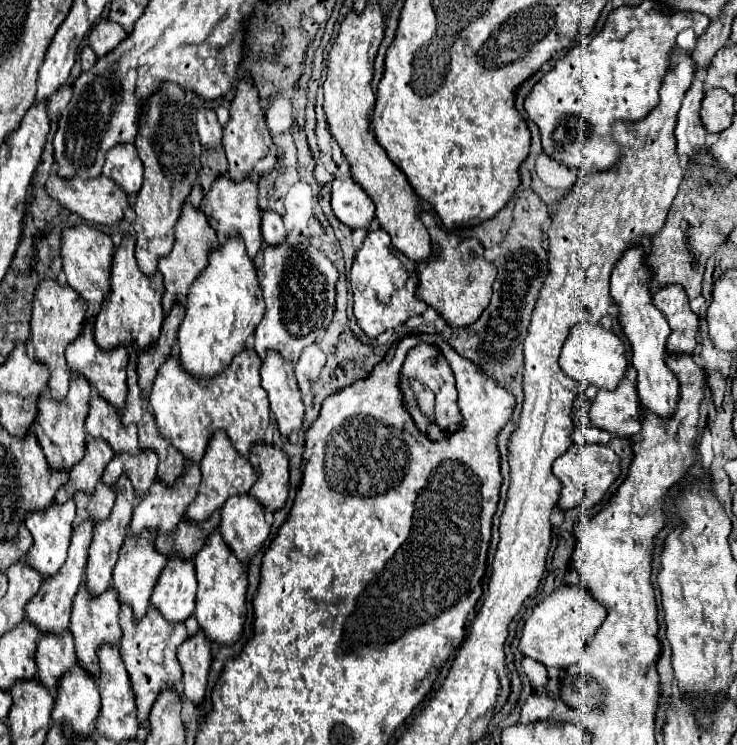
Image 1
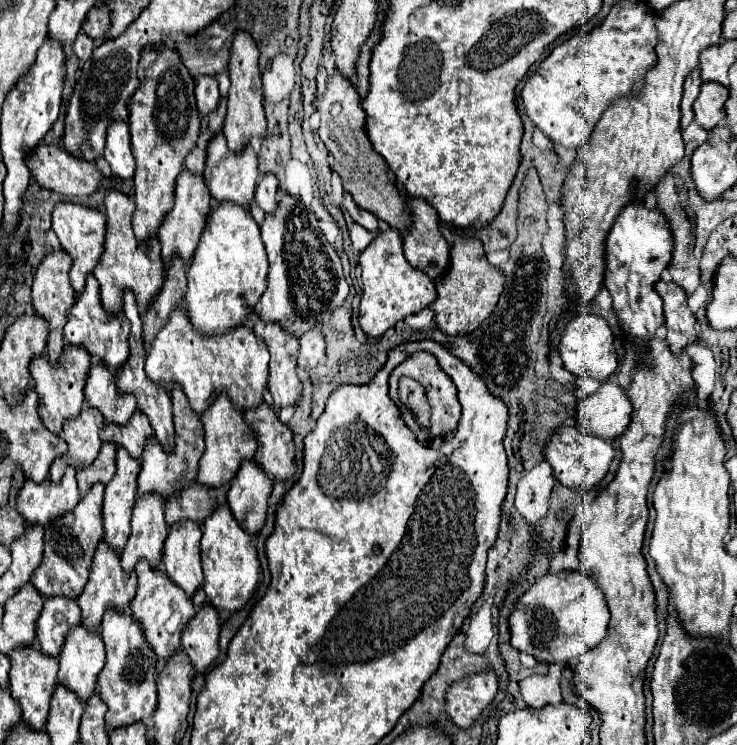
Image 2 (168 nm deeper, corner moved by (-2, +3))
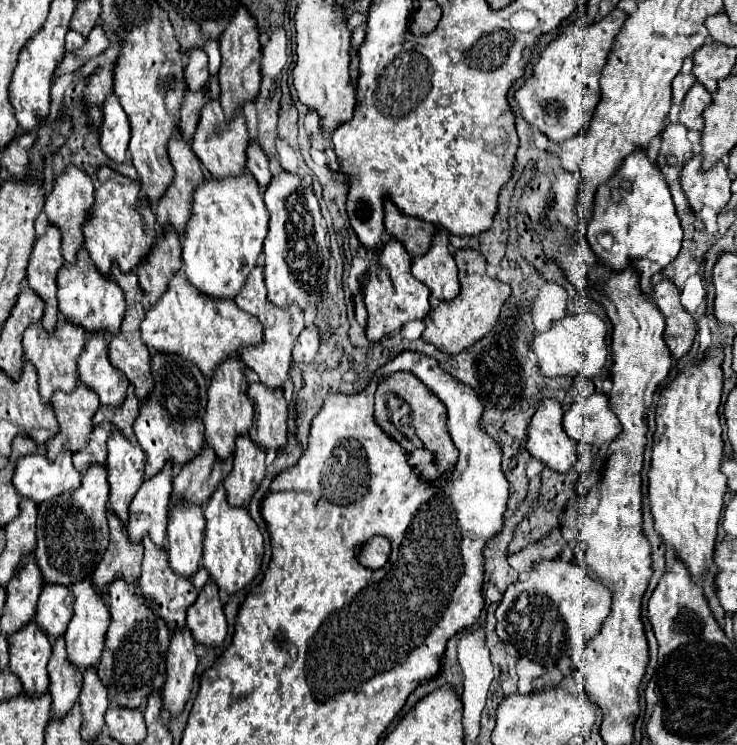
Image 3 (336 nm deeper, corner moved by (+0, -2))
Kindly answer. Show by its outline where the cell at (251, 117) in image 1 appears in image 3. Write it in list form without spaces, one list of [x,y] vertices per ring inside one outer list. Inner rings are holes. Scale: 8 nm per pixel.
[[[241,7],[231,23],[225,27],[225,31],[219,37],[221,41],[221,69],[219,69],[219,85],[221,85],[221,107],[225,115],[233,115],[237,107],[241,107],[247,99],[255,99],[259,93],[261,83],[261,43],[259,43],[259,31],[257,21],[249,17],[249,11]]]

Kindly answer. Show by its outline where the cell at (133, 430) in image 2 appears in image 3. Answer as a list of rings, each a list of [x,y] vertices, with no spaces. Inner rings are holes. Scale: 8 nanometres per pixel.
[[[129,385],[127,397],[123,399],[123,403],[117,405],[117,407],[105,407],[105,405],[101,405],[97,409],[97,413],[93,415],[93,423],[111,421],[119,431],[123,431],[125,437],[133,437],[133,423],[135,423],[137,413],[139,413],[139,399],[135,395],[133,385]]]

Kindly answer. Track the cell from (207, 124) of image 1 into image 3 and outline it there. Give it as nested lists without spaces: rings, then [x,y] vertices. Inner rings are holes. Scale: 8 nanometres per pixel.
[[[199,47],[189,49],[187,53],[187,65],[185,65],[185,83],[191,91],[203,89],[209,79],[207,71],[207,53]]]

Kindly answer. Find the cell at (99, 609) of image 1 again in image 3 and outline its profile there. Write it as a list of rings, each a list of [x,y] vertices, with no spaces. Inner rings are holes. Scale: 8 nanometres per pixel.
[[[111,509],[107,511],[107,519],[111,531],[109,547],[103,553],[103,559],[93,575],[95,587],[103,593],[107,585],[119,575],[123,575],[127,583],[137,581],[141,575],[141,559],[143,559],[143,543],[133,545],[133,541],[129,541],[129,535],[125,533],[125,525]]]

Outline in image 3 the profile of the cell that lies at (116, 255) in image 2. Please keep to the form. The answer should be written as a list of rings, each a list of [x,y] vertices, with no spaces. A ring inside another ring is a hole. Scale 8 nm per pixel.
[[[109,167],[97,169],[99,187],[95,189],[95,203],[91,207],[91,215],[83,225],[85,247],[95,261],[101,273],[109,275],[111,263],[117,261],[123,273],[131,273],[137,269],[139,261],[149,253],[157,231],[155,231],[155,213],[147,199],[139,199],[141,185]]]

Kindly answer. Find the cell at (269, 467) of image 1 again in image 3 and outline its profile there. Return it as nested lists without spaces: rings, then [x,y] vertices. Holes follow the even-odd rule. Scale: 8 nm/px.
[[[255,381],[249,385],[247,395],[255,409],[249,437],[263,449],[283,449],[287,443],[287,401],[283,389],[269,389]]]

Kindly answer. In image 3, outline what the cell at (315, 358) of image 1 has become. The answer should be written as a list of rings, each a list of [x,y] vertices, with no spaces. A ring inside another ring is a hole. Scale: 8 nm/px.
[[[305,327],[301,331],[301,335],[297,337],[297,341],[295,341],[293,361],[311,363],[317,349],[319,349],[319,329],[317,327]]]

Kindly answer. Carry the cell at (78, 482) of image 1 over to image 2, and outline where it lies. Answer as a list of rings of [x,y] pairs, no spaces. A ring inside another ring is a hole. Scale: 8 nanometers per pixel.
[[[85,406],[75,420],[67,422],[67,426],[63,428],[63,438],[69,444],[69,450],[63,458],[57,458],[53,462],[49,472],[53,482],[63,478],[63,472],[67,466],[81,470],[81,468],[89,468],[95,462],[101,450],[99,432],[103,426],[105,426],[105,420],[99,414],[99,410],[89,406]]]

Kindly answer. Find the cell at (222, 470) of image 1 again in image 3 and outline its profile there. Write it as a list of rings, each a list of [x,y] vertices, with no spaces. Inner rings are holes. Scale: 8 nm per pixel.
[[[229,357],[229,361],[221,361],[217,365],[217,373],[211,377],[211,385],[207,391],[207,413],[205,413],[205,439],[207,445],[215,449],[219,459],[227,459],[235,449],[235,437],[247,433],[253,419],[253,403],[247,397],[247,379],[245,379],[245,363],[239,357]]]

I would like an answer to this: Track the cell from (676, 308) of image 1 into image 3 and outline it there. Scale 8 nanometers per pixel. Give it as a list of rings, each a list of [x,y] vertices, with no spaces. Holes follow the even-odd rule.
[[[663,279],[659,285],[653,287],[653,299],[659,307],[659,311],[665,317],[665,343],[675,359],[683,357],[695,339],[695,321],[685,311],[685,307],[679,301],[679,291],[673,285],[673,281]]]

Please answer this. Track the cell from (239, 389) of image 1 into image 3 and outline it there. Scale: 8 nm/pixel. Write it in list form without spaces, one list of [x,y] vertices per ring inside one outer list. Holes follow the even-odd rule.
[[[179,271],[161,299],[147,309],[141,321],[141,339],[149,349],[159,349],[165,353],[179,353],[181,357],[195,361],[205,377],[211,377],[215,367],[227,357],[237,355],[243,345],[261,343],[261,323],[257,317],[237,309],[233,299],[215,299],[209,297],[189,283],[183,271]]]

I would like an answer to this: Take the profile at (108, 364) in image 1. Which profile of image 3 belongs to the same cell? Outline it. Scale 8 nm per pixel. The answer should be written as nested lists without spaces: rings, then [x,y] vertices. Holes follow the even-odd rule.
[[[81,247],[81,253],[77,253],[75,265],[65,263],[59,269],[57,299],[59,299],[61,315],[71,323],[81,325],[89,333],[103,329],[103,331],[113,335],[121,327],[121,319],[125,313],[125,297],[121,293],[121,287],[111,277],[99,273],[99,269],[93,265],[85,247]]]

